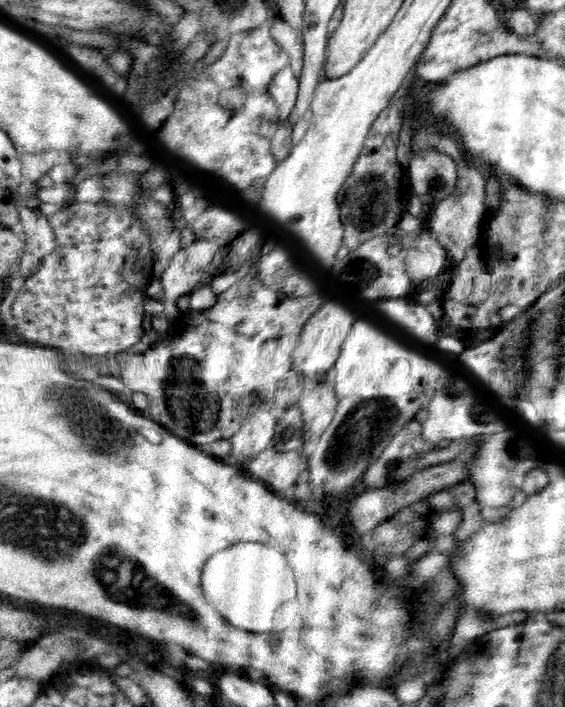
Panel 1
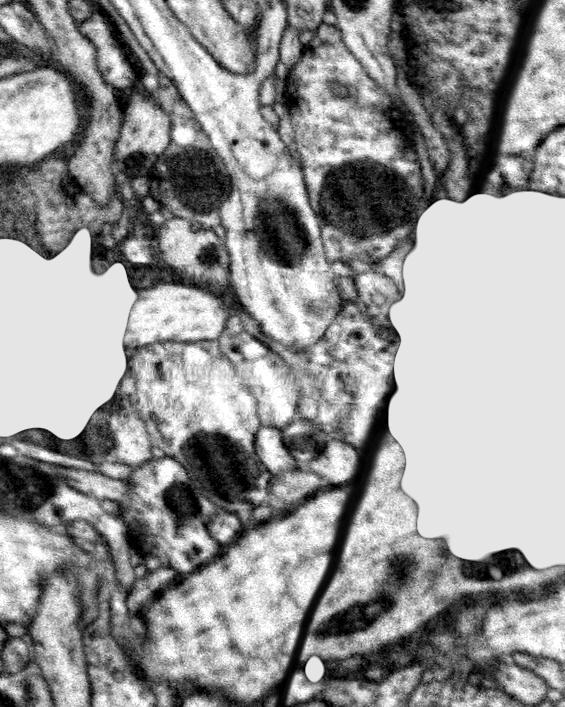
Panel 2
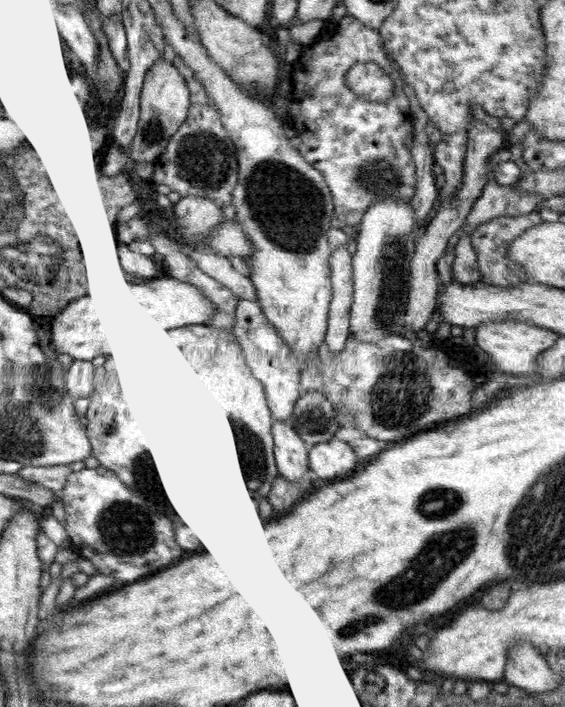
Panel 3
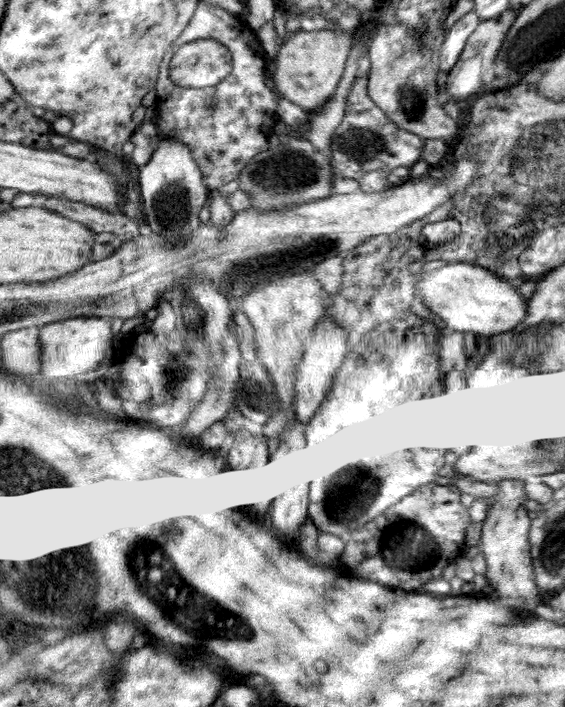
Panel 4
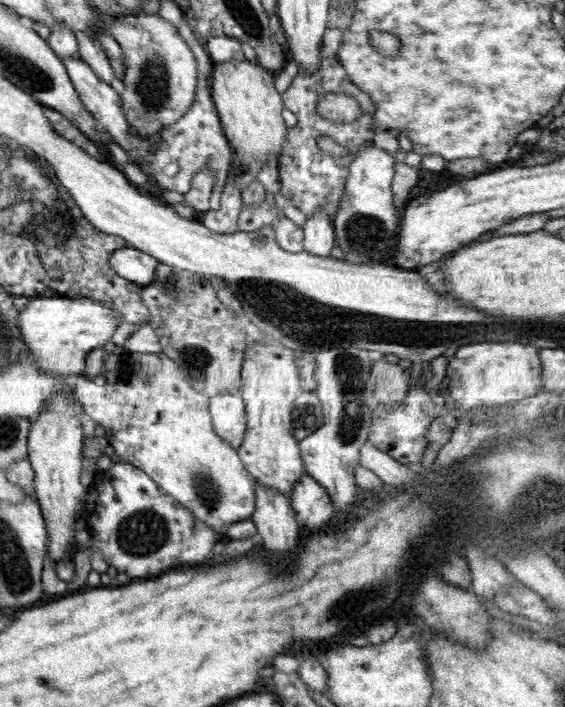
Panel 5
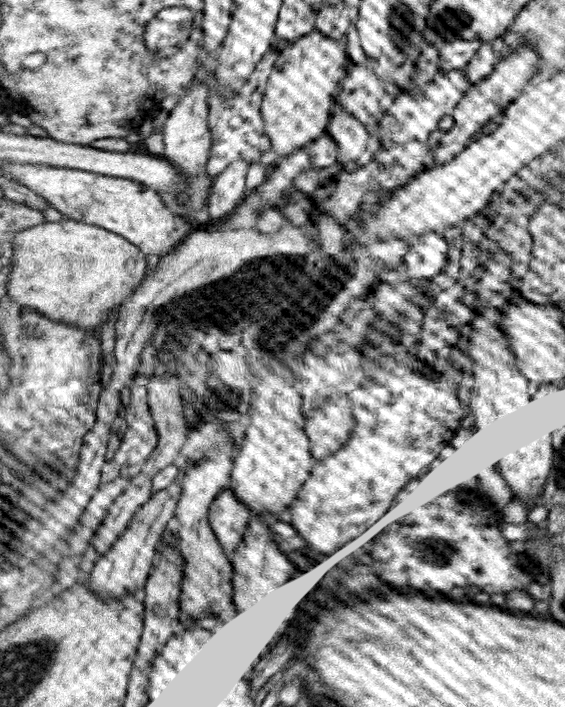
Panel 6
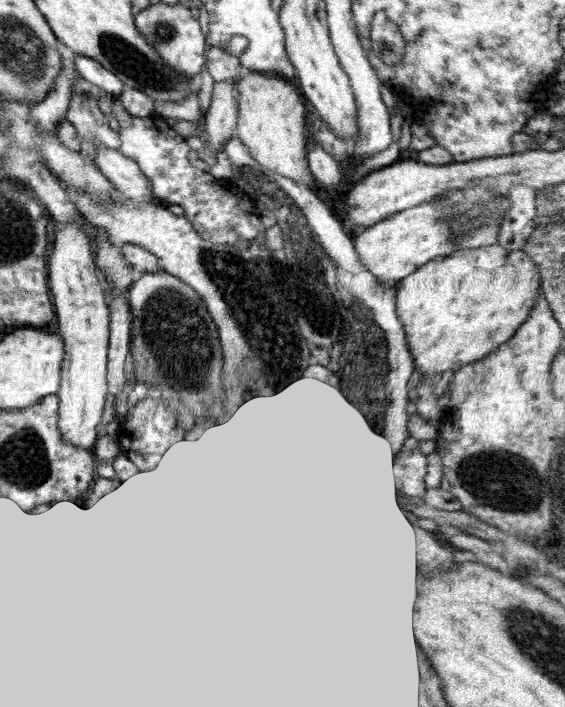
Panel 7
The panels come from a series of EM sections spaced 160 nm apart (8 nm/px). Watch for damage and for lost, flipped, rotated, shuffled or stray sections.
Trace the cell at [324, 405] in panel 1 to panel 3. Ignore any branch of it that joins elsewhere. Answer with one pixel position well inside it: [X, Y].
[291, 454]

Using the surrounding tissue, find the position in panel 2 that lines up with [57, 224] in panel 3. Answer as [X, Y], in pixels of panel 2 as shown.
[77, 220]

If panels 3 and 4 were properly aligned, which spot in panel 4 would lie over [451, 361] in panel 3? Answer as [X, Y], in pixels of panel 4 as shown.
[132, 344]

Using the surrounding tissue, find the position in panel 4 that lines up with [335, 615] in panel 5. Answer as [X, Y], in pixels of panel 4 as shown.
[232, 629]

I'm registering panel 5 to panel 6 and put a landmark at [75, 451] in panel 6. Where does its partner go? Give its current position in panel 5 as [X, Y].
[475, 458]

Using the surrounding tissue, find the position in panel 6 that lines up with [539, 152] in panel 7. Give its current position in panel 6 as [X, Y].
[15, 134]

